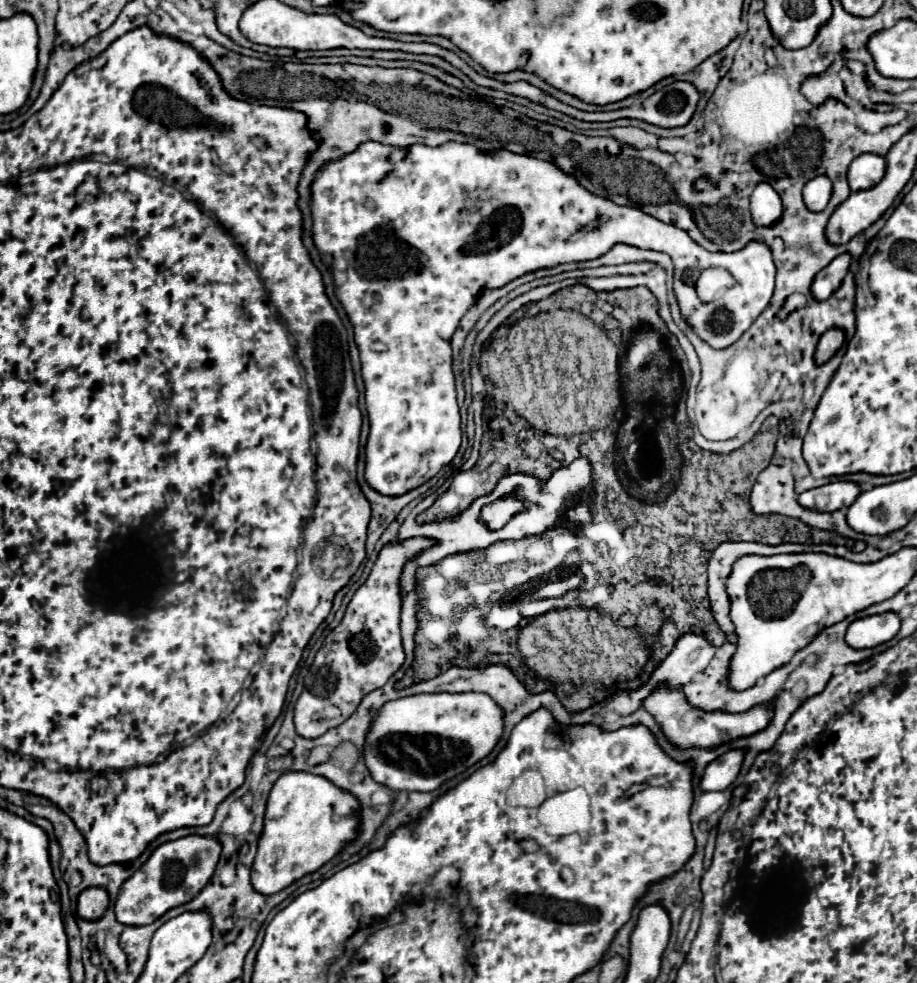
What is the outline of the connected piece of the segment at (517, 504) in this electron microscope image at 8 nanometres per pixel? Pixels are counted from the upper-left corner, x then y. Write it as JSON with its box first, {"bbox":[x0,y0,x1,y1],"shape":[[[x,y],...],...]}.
{"bbox":[482,497,526,529],"shape":[[[508,497],[508,499],[500,499],[494,501],[492,505],[486,505],[482,509],[482,519],[488,523],[490,529],[500,529],[504,523],[510,521],[510,517],[514,513],[518,513],[520,509],[524,509],[526,505],[522,501],[518,501],[516,497]]]}

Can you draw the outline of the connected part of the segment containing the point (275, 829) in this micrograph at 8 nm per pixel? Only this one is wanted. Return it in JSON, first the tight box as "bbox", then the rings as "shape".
{"bbox":[252,771,360,895],"shape":[[[288,771],[274,783],[264,831],[252,865],[252,885],[262,895],[274,895],[308,873],[332,861],[348,843],[360,835],[360,801],[354,793],[336,787],[320,775]]]}

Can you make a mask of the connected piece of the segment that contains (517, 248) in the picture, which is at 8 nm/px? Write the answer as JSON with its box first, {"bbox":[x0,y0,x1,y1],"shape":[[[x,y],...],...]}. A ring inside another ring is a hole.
{"bbox":[312,141,776,495],"shape":[[[368,141],[360,145],[356,153],[328,163],[312,183],[314,243],[336,277],[336,297],[348,313],[360,349],[366,411],[370,419],[364,477],[378,493],[404,495],[430,481],[456,457],[462,429],[452,375],[450,339],[458,321],[476,303],[484,287],[502,287],[536,269],[596,259],[618,243],[664,251],[672,257],[676,267],[674,291],[682,315],[696,335],[714,349],[736,343],[772,299],[776,267],[768,245],[762,241],[750,241],[744,249],[734,253],[710,253],[674,225],[666,225],[636,207],[620,207],[588,193],[574,177],[560,173],[556,165],[504,149],[500,153],[480,153],[474,145],[450,141],[440,147],[412,145],[400,163],[392,163],[390,155],[392,147]],[[708,267],[722,267],[734,277],[736,283],[728,289],[726,303],[702,303],[696,287],[688,283],[686,273],[704,271]],[[376,341],[384,343],[386,351],[374,351],[372,343]]]}

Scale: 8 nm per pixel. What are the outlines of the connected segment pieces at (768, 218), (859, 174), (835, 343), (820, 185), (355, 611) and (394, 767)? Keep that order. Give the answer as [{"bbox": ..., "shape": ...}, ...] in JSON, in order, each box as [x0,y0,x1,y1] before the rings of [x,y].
[{"bbox":[750,183,782,225],"shape":[[[758,183],[750,195],[750,213],[754,225],[774,225],[782,217],[780,195],[770,183]]]},{"bbox":[848,153,886,191],"shape":[[[864,153],[856,157],[848,169],[848,183],[852,191],[864,191],[880,183],[886,171],[886,161],[880,155]]]},{"bbox":[816,329,844,363],"shape":[[[828,329],[820,341],[818,341],[818,347],[816,347],[816,363],[824,363],[828,361],[844,343],[844,331],[842,329]]]},{"bbox":[804,175,832,211],"shape":[[[818,175],[804,185],[804,203],[810,211],[822,211],[832,197],[832,181],[826,175]]]},{"bbox":[294,539,428,739],"shape":[[[408,539],[404,543],[388,543],[380,551],[366,583],[354,593],[342,623],[326,637],[324,647],[316,653],[304,679],[304,691],[294,709],[294,725],[302,737],[316,739],[344,723],[356,711],[364,695],[382,687],[402,667],[404,649],[400,639],[398,577],[404,563],[428,545],[428,539]]]},{"bbox":[364,693,504,791],"shape":[[[424,693],[390,701],[380,709],[364,743],[364,761],[374,781],[394,791],[434,791],[488,757],[504,733],[504,711],[486,693]]]}]

